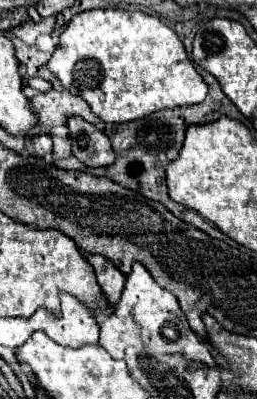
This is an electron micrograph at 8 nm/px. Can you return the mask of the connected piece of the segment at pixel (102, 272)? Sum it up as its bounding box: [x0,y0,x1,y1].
[86,254,126,304]

